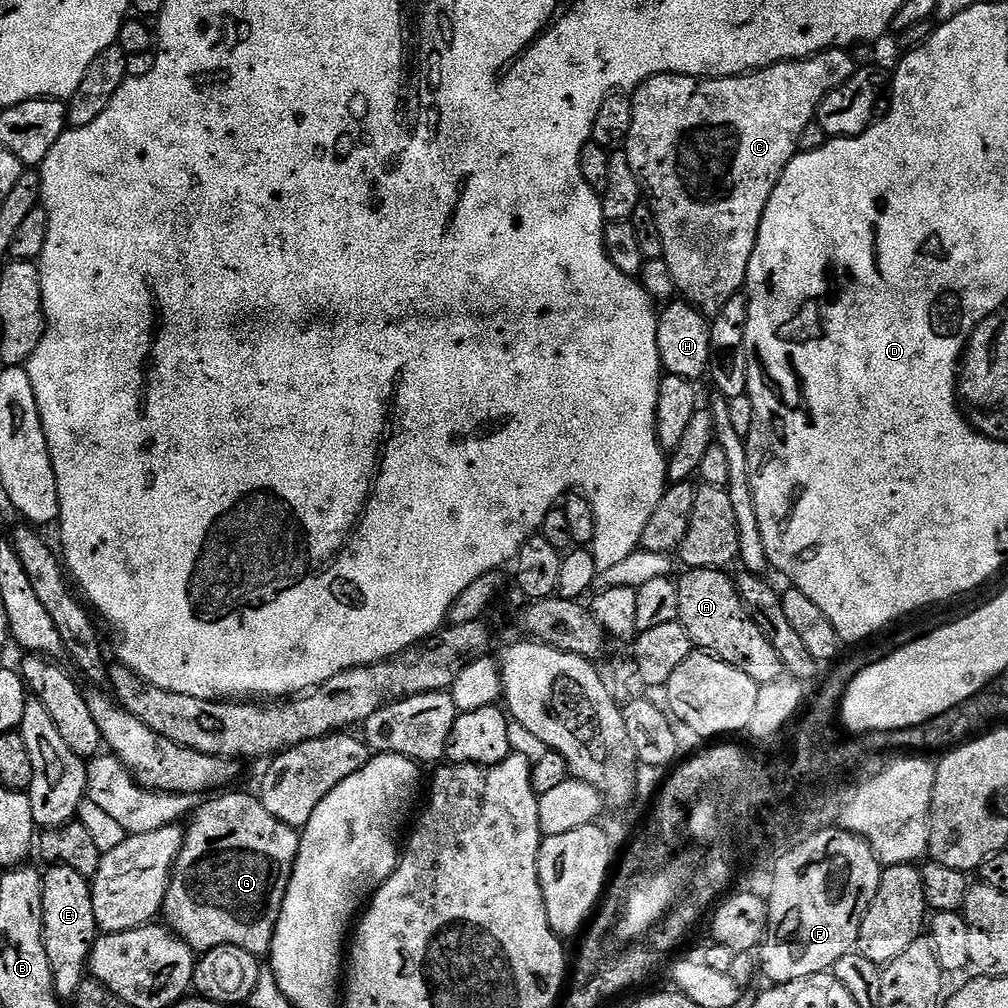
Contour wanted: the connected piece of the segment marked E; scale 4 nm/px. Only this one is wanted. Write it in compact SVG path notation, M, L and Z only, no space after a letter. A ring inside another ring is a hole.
M54 864L47 871L43 873L42 882L44 945L46 958L50 958L56 995L61 1001L67 1002L75 997L78 986L82 986L82 982L86 979L88 955L98 935L92 885L89 877L78 874L78 870L70 870L70 866Z

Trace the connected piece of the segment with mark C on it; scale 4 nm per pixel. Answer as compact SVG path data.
M827 48L824 52L808 57L807 60L784 60L780 64L772 64L769 68L759 68L756 72L745 72L742 76L721 76L719 78L701 78L699 76L651 76L639 88L631 93L634 122L630 122L630 134L623 141L623 151L628 153L628 164L632 173L638 178L643 195L652 209L658 222L658 234L662 234L663 267L668 268L676 288L683 299L693 308L700 309L705 316L715 318L725 311L724 308L732 300L736 291L745 287L748 279L750 258L754 254L754 246L758 238L758 230L762 222L762 214L770 202L770 194L774 194L774 186L782 178L786 166L798 154L802 130L814 123L816 112L822 101L838 86L842 86L856 73L858 61L851 56L851 51L843 48Z

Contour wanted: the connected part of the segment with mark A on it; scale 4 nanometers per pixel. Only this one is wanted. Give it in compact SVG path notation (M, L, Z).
M694 568L683 573L684 577L679 577L676 589L678 590L678 606L680 607L680 618L679 624L684 627L686 630L686 634L690 634L690 638L692 639L693 645L697 649L703 650L705 652L711 652L712 655L717 656L720 660L725 660L730 666L734 666L738 670L742 670L742 674L750 674L750 678L754 678L756 683L761 684L769 684L770 682L774 682L775 680L781 679L785 675L784 664L778 658L778 650L774 650L774 646L770 646L770 642L766 638L766 634L762 634L762 630L756 625L755 622L752 621L752 616L746 610L746 606L742 602L742 598L738 594L738 590L736 589L736 581L727 571L721 570L719 568Z

